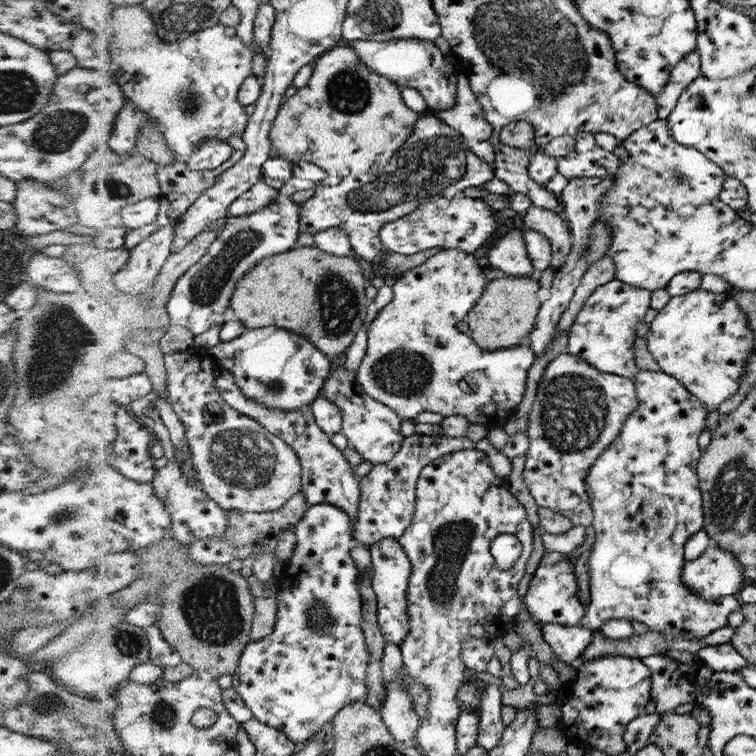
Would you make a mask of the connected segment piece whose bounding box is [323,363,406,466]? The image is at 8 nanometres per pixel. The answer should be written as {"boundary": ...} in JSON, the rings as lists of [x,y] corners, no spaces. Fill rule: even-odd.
{"boundary":[[[346,363],[338,364],[338,368],[326,383],[323,394],[343,410],[343,434],[348,440],[348,448],[354,448],[365,462],[373,466],[384,465],[394,459],[406,437],[401,432],[404,418],[385,404],[368,396],[357,383],[356,375],[346,370]]]}

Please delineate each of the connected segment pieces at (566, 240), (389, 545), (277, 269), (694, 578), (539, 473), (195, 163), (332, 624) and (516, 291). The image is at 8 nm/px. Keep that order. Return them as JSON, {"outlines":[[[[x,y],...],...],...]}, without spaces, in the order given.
{"outlines":[[[[530,205],[525,213],[521,214],[521,224],[524,228],[534,228],[549,237],[553,249],[552,266],[559,270],[566,266],[568,253],[571,248],[571,228],[567,217],[552,209]]],[[[384,538],[368,546],[372,561],[371,585],[377,598],[377,621],[386,643],[394,642],[400,646],[410,630],[406,590],[411,573],[411,562],[401,547],[399,540]]],[[[305,246],[270,256],[260,266],[254,267],[238,285],[231,308],[236,310],[240,320],[244,321],[249,329],[264,328],[264,326],[287,328],[312,338],[318,348],[334,356],[350,348],[358,330],[362,328],[362,324],[365,324],[366,308],[369,308],[368,304],[371,301],[366,298],[364,288],[366,288],[364,272],[358,266],[356,259],[334,256],[318,246]]],[[[715,544],[698,558],[685,560],[681,580],[704,601],[736,596],[747,583],[737,557]]],[[[570,352],[557,355],[545,368],[529,412],[529,449],[522,478],[538,507],[551,508],[556,514],[570,518],[572,526],[589,527],[593,524],[593,506],[586,492],[586,477],[596,459],[618,438],[629,416],[638,408],[637,385],[629,378],[602,372],[582,356]]],[[[210,139],[206,141],[189,160],[189,167],[192,170],[214,170],[225,165],[233,156],[238,153],[236,148],[228,141]]],[[[318,504],[309,508],[309,512],[304,520],[296,527],[298,541],[295,553],[288,559],[287,563],[281,565],[279,573],[281,583],[279,583],[280,609],[276,630],[269,636],[260,640],[253,640],[244,651],[241,667],[234,675],[234,687],[242,695],[242,698],[248,703],[248,706],[254,711],[255,717],[264,724],[273,725],[274,728],[282,729],[290,739],[296,743],[306,744],[310,741],[318,730],[322,729],[324,724],[332,722],[335,716],[346,708],[346,705],[353,702],[365,702],[367,699],[366,671],[369,665],[369,650],[366,646],[365,636],[362,632],[362,600],[358,592],[358,570],[350,558],[350,548],[352,548],[352,532],[350,532],[350,514],[344,508],[332,504]]],[[[499,275],[485,286],[483,295],[468,313],[469,333],[483,349],[496,350],[517,347],[526,342],[537,320],[540,300],[538,282],[528,275]]]]}

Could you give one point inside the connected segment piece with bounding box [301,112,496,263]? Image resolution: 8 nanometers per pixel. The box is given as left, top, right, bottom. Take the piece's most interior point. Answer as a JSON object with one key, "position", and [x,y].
{"position":[436,161]}

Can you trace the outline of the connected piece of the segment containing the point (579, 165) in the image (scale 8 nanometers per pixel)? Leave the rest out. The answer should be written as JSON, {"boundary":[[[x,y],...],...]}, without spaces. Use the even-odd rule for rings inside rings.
{"boundary":[[[590,132],[575,136],[576,150],[557,158],[557,171],[567,179],[578,177],[614,177],[620,168],[620,159],[600,148]]]}

